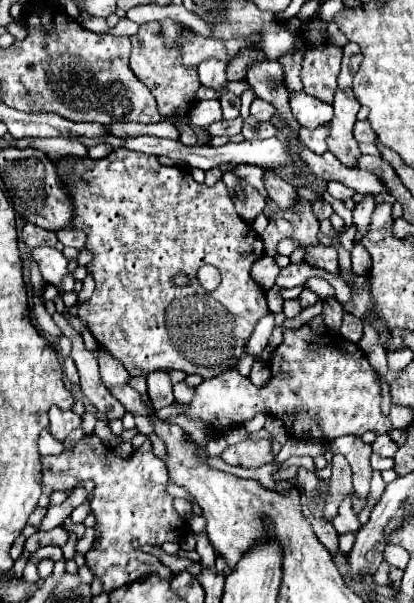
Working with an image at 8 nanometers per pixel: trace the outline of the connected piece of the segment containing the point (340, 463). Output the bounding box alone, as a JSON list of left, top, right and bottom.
[325,454,353,520]

